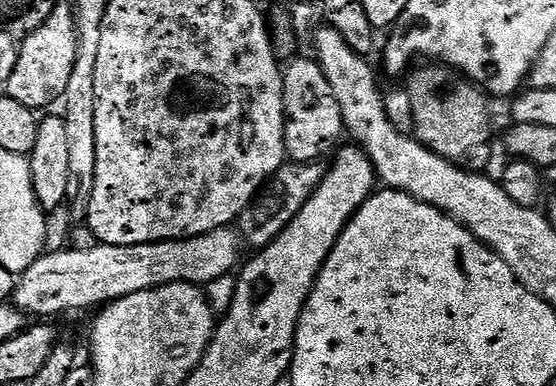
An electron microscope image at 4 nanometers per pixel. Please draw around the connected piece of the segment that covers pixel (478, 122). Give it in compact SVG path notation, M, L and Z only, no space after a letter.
M448 65L421 66L425 67L419 68L417 76L407 84L416 139L464 171L484 172L493 159L490 96L469 76Z

